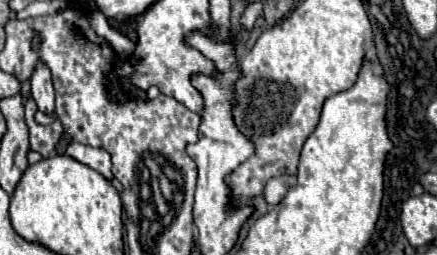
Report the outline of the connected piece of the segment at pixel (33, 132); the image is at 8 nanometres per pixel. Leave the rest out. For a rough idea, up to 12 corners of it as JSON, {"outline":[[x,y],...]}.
{"outline":[[35,100],[25,104],[25,122],[31,136],[31,148],[41,150],[41,142],[59,142],[61,122],[41,126],[35,122]]}

